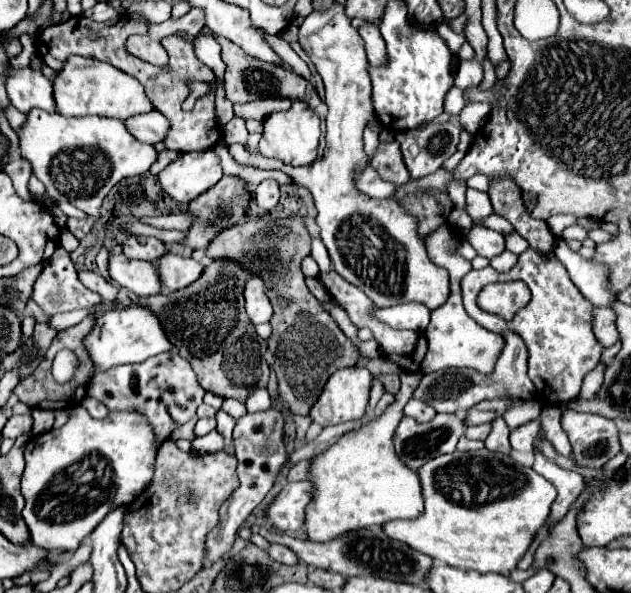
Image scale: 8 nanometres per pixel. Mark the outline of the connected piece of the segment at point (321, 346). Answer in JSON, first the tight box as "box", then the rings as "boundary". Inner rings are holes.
{"box":[207,219,401,415],"boundary":[[[261,219],[261,221],[241,221],[237,227],[229,227],[213,239],[207,247],[207,255],[229,257],[245,263],[253,269],[253,275],[263,275],[269,283],[269,299],[273,303],[271,327],[273,335],[269,339],[269,349],[275,355],[273,371],[277,375],[279,395],[289,405],[291,413],[309,415],[309,407],[319,397],[329,375],[343,367],[367,367],[371,377],[377,379],[379,373],[401,373],[395,363],[377,359],[363,359],[357,345],[353,345],[321,303],[309,293],[305,277],[301,273],[301,261],[311,253],[311,237],[301,219]]]}

